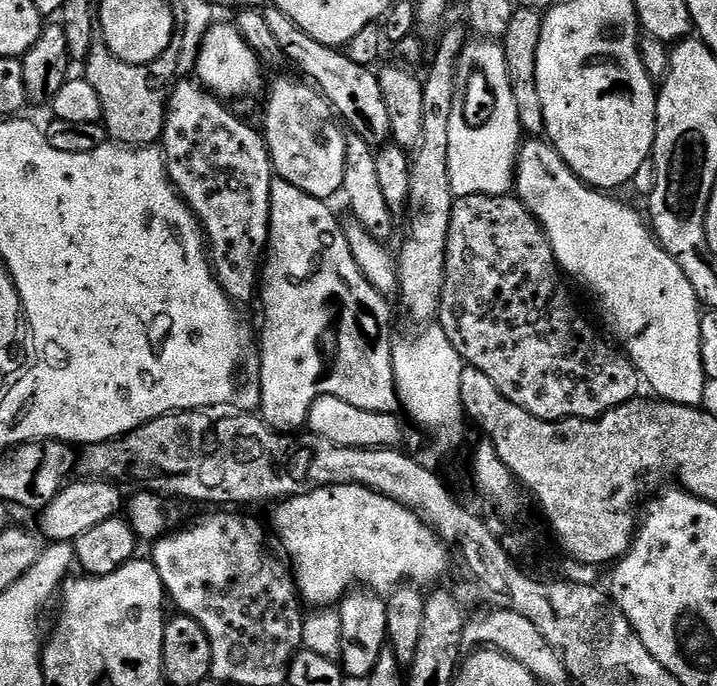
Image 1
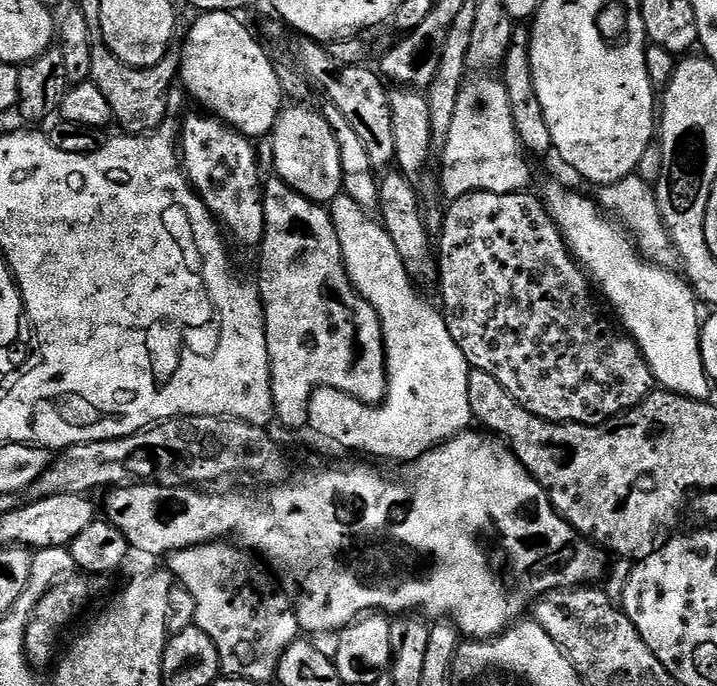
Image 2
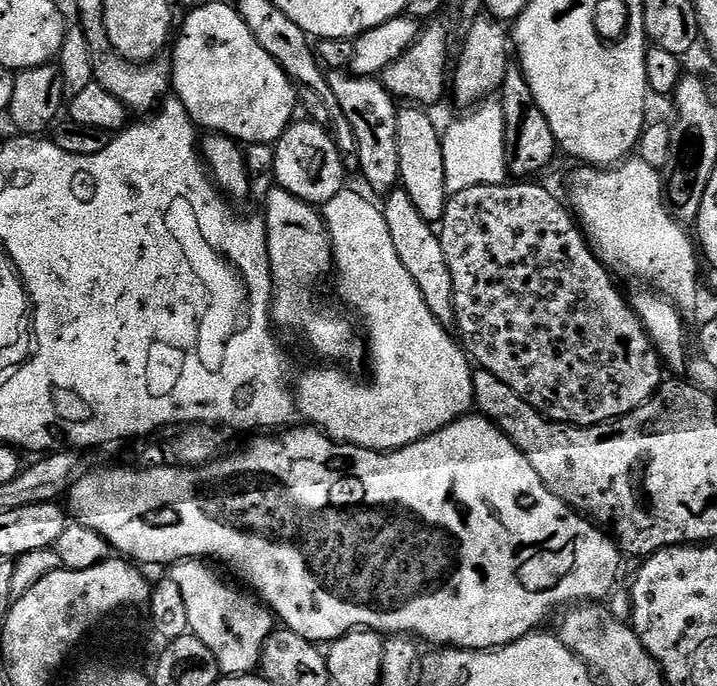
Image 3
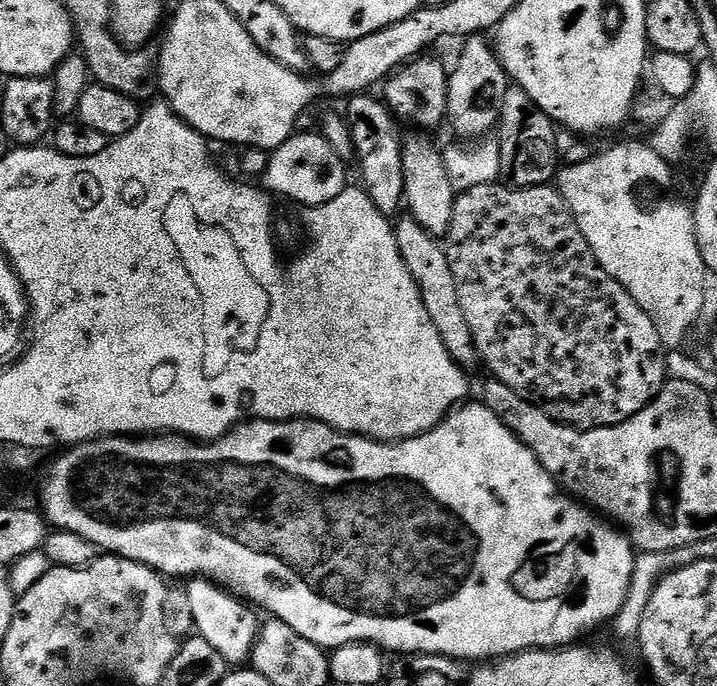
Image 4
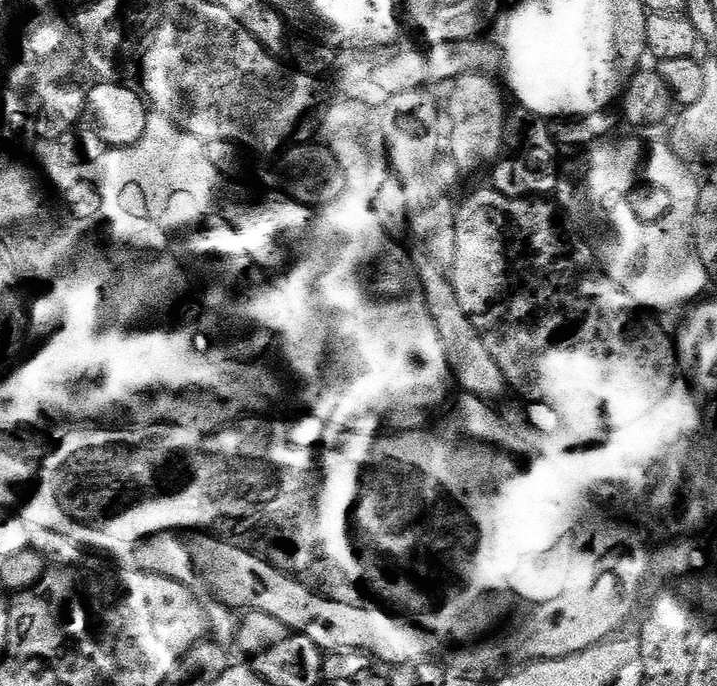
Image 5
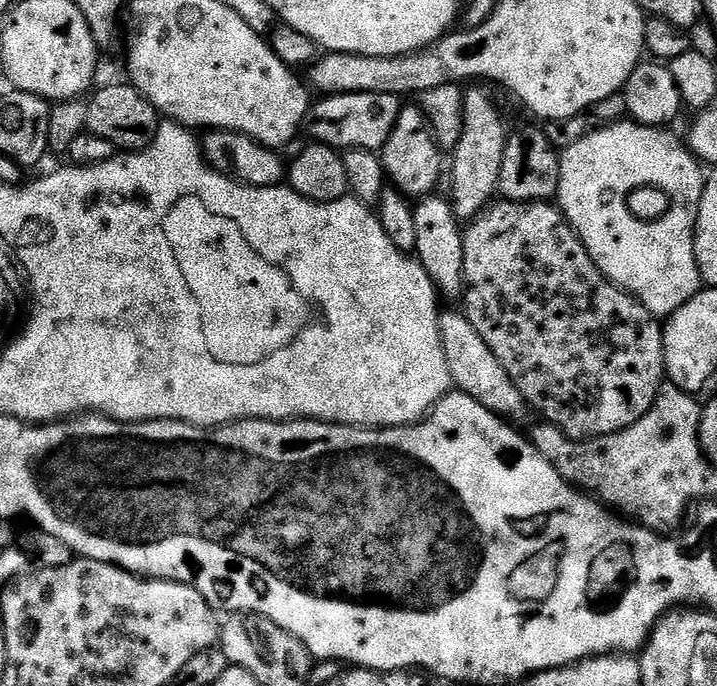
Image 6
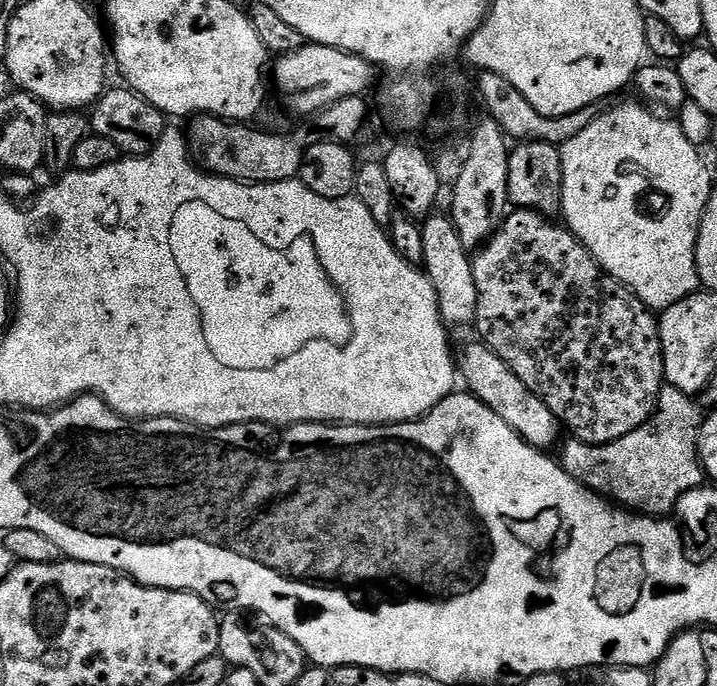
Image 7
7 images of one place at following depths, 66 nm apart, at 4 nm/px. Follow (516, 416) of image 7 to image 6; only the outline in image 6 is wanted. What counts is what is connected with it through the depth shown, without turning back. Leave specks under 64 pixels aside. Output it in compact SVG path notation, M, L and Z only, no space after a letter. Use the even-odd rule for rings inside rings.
M441 311L440 341L442 350L446 354L446 366L452 376L452 383L459 391L470 394L470 398L482 402L482 406L486 406L486 410L496 413L501 418L523 414L524 408L526 409L524 395L518 390L518 386L514 386L510 374L506 374L506 370L502 370L502 362L498 362L498 358L494 358L490 346L486 346L486 342L482 342L482 338L478 338L474 326L470 326L463 311Z

